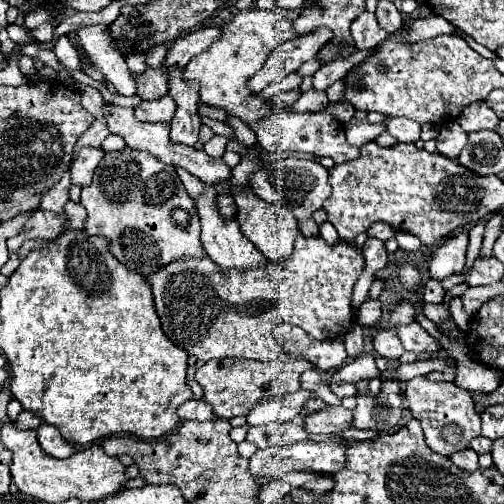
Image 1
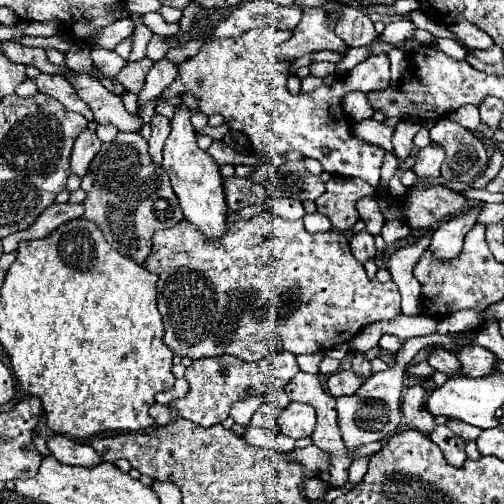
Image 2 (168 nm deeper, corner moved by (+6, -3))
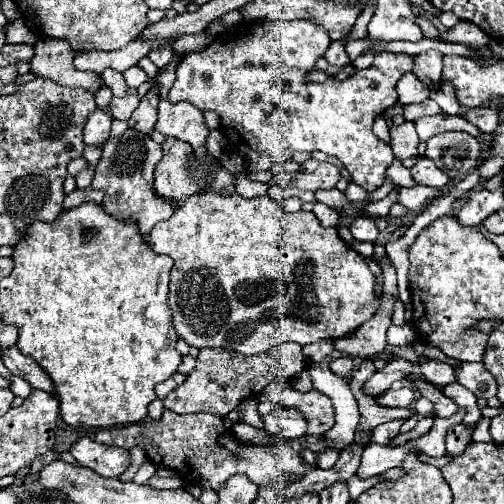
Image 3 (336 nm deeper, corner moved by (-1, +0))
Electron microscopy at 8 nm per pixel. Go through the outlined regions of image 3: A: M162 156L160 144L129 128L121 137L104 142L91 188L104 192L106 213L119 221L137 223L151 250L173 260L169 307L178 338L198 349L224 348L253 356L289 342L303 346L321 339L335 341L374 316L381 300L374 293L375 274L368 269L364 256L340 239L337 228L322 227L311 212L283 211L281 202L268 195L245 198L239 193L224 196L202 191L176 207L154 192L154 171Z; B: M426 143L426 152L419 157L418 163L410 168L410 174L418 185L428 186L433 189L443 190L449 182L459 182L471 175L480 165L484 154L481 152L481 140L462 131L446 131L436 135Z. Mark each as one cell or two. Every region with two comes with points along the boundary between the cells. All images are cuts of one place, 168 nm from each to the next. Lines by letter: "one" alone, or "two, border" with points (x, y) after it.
A: two, border (176, 207), (169, 217), (159, 222), (147, 234), (146, 239)
B: two, border (423, 157), (429, 158), (447, 176), (449, 181)

